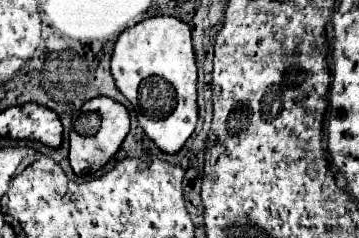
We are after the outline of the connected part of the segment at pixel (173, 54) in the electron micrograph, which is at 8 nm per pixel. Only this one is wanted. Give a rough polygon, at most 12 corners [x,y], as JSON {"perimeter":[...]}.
{"perimeter":[[171,16],[127,28],[119,92],[165,154],[197,126],[191,30]]}

